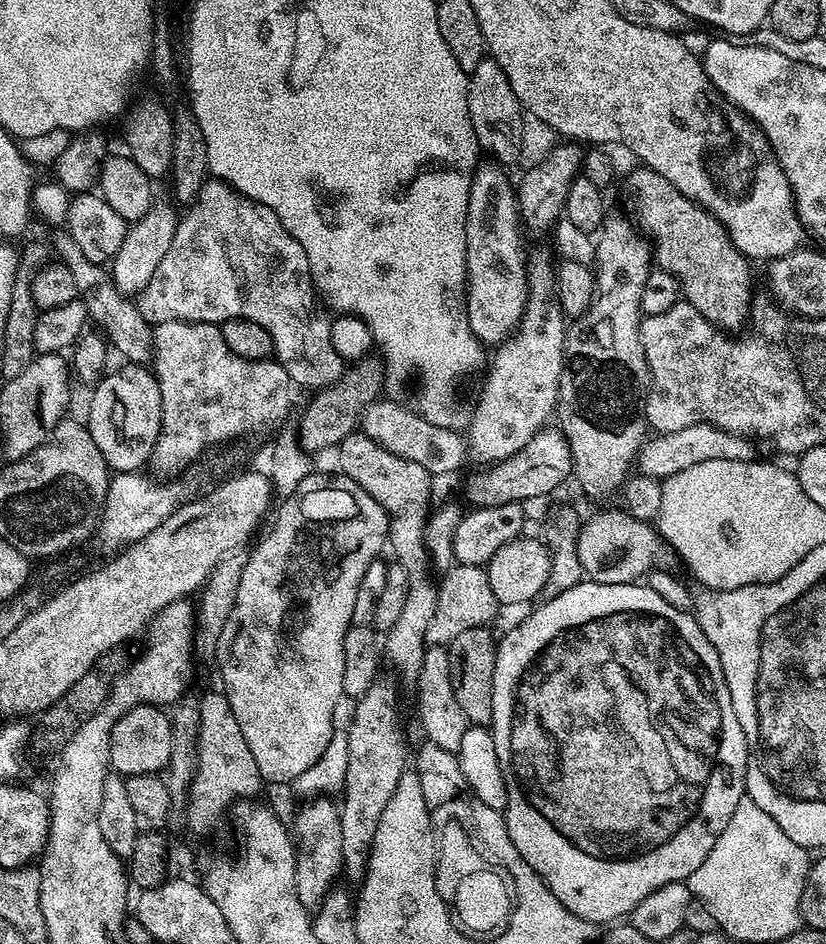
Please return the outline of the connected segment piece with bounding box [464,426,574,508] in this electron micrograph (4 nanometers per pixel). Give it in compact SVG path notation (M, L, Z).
M545 426L509 460L481 467L464 484L464 496L472 508L489 508L503 504L518 504L548 496L564 479L573 475L572 451L563 432L556 426Z

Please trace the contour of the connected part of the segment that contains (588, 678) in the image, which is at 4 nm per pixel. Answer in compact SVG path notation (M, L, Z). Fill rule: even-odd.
M581 582L539 606L541 608L534 609L517 628L500 636L496 649L494 714L490 727L508 791L508 804L503 810L505 826L518 854L540 875L566 910L590 923L608 926L627 917L638 902L642 902L646 894L658 890L658 886L687 881L688 876L706 862L706 854L714 850L718 834L726 830L726 822L730 822L734 810L738 810L738 802L745 799L748 743L742 726L738 726L734 702L730 702L730 690L722 674L722 662L718 662L718 650L710 646L691 611L675 609L640 582Z

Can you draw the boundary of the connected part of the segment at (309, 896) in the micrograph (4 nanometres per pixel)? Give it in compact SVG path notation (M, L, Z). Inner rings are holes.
M324 794L309 799L305 803L308 805L297 814L296 830L294 828L295 835L300 835L298 844L304 852L304 864L296 864L296 869L300 872L300 885L296 887L296 893L302 902L302 906L310 914L315 914L322 906L322 902L334 886L332 875L338 872L338 869L341 867L341 809L335 803L332 805L328 799L329 797Z

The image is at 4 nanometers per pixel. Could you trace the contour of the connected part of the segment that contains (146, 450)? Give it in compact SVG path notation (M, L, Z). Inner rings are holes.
M124 362L121 365L117 372L109 371L91 389L92 401L88 404L86 423L94 446L102 450L102 458L113 473L139 472L151 461L152 451L164 428L162 390L155 371L142 364Z

